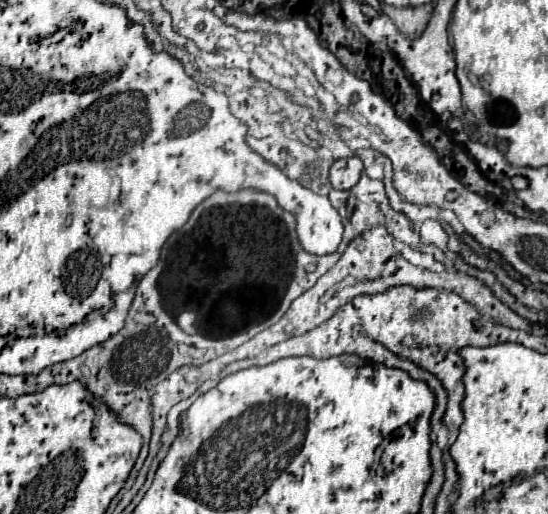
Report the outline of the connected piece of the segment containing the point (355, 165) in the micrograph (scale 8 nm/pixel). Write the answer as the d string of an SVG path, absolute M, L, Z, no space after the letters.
M352 155L346 159L338 159L332 163L330 167L330 183L334 189L350 189L358 183L360 175L362 175L362 159Z

